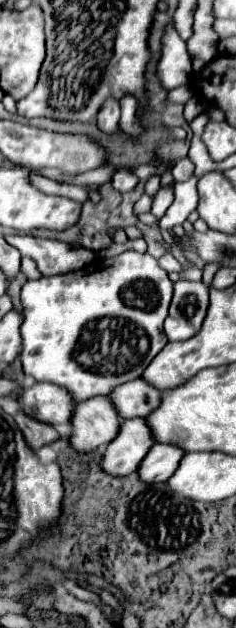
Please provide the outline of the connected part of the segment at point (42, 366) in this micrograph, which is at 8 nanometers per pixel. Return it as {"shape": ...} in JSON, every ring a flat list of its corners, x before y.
{"shape":[[127,251,113,259,95,259,85,269,27,281,21,291,25,321,21,325,25,375,69,389,75,401,109,395,115,387,143,375,155,355,167,345,163,321,173,297,173,283,151,255]]}

